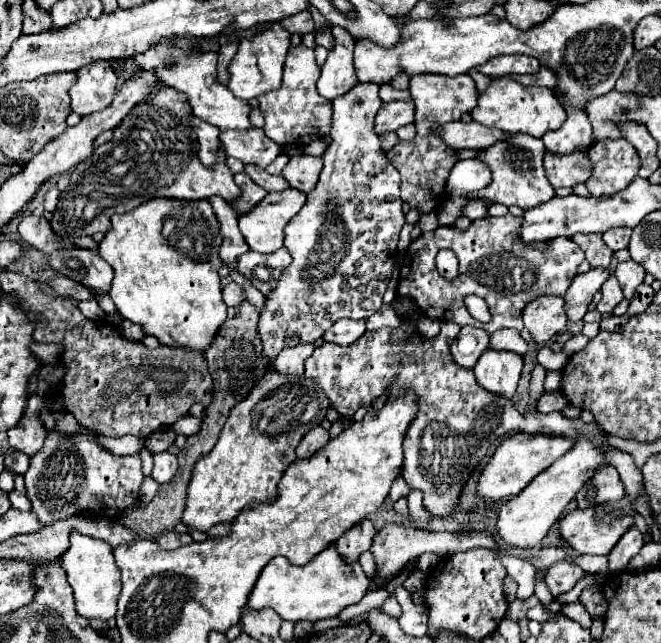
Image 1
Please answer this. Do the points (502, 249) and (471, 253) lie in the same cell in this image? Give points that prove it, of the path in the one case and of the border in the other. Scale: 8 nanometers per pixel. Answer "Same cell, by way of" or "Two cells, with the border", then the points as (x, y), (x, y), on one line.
Same cell, by way of (481, 252)

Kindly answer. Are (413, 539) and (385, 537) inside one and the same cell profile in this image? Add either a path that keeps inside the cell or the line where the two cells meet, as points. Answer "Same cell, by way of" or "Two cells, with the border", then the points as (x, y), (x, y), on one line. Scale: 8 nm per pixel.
Same cell, by way of (399, 542)

